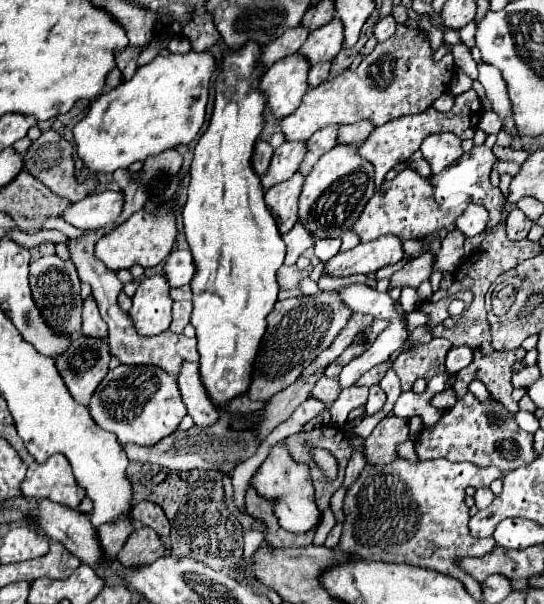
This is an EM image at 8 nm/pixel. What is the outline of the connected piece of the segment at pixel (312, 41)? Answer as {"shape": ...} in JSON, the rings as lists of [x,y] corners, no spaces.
{"shape":[[[330,20],[326,26],[310,32],[308,40],[302,44],[302,56],[310,60],[310,64],[332,60],[342,50],[342,22]]]}

